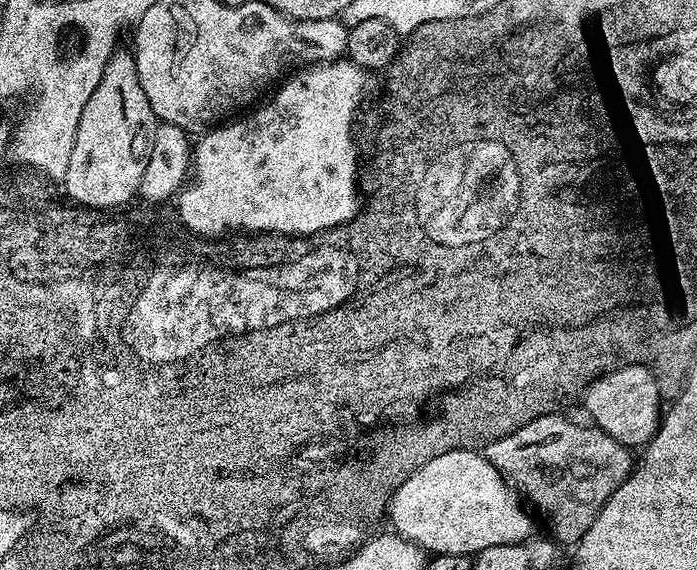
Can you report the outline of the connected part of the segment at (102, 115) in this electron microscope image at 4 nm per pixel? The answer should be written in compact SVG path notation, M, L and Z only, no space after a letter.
M117 51L108 60L98 90L90 94L82 118L78 118L78 134L74 138L74 150L70 150L63 191L72 190L77 202L87 205L133 202L140 190L146 162L150 162L157 123L136 73L133 53Z

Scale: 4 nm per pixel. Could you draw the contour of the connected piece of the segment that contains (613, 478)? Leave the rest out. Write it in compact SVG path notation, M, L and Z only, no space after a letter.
M564 414L539 416L534 418L534 422L526 422L526 426L487 445L486 455L493 466L515 485L521 497L537 513L540 511L548 519L551 539L564 546L579 544L582 534L586 534L586 530L594 526L594 518L598 518L602 506L606 506L614 490L618 490L618 486L626 482L634 467L633 453L625 444L610 438L610 434L591 423L575 424L574 421L567 420Z

